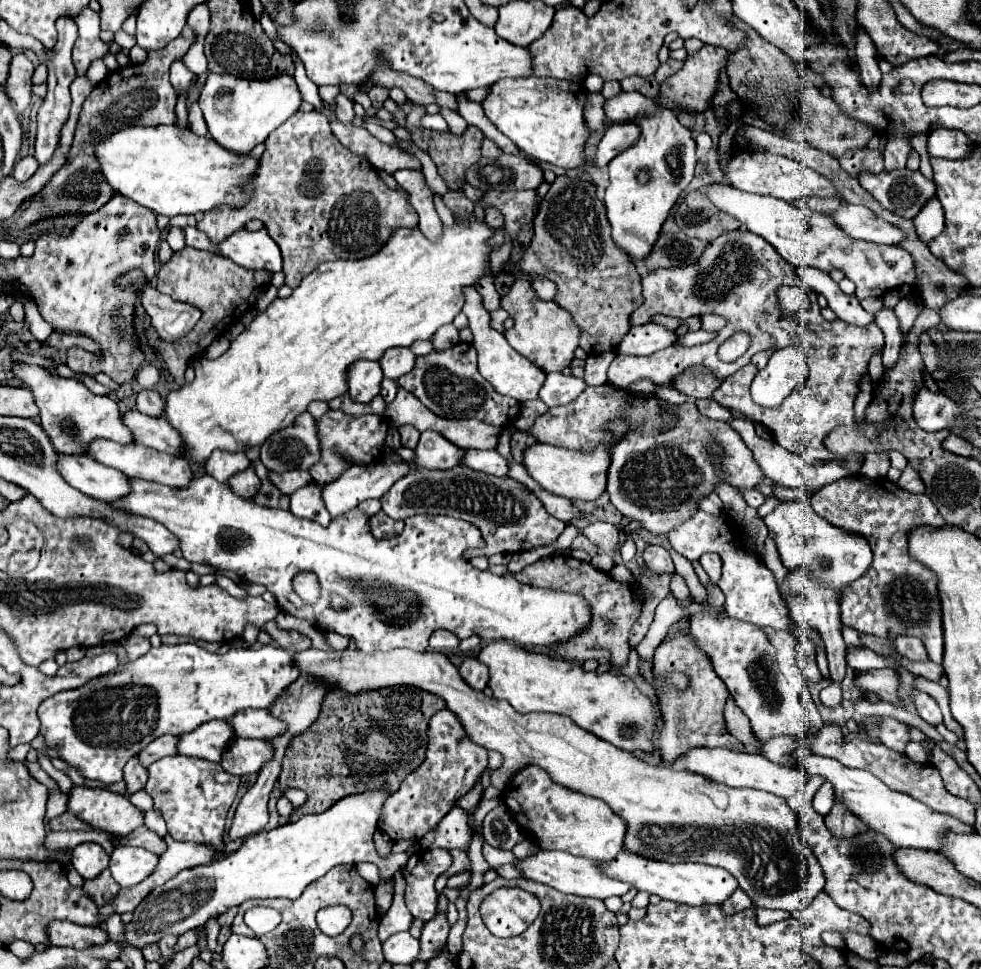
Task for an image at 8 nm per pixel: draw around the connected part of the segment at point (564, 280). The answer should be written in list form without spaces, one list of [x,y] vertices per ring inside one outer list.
[[[561,175],[561,181],[555,181],[535,217],[535,237],[531,247],[523,253],[521,269],[529,277],[545,277],[557,285],[557,293],[553,301],[573,315],[581,331],[579,347],[587,355],[599,355],[605,351],[615,351],[625,333],[629,331],[629,315],[643,303],[641,297],[641,277],[635,265],[615,247],[611,239],[609,221],[605,217],[605,205],[597,197],[595,187],[583,179],[571,179]]]

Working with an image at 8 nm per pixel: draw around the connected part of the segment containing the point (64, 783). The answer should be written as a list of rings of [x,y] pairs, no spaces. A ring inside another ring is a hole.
[[[39,753],[39,765],[41,765],[41,769],[43,769],[51,779],[55,779],[55,781],[57,781],[59,789],[61,789],[65,795],[69,795],[69,793],[71,793],[71,789],[73,789],[73,781],[71,781],[65,773],[57,771],[57,769],[51,765],[51,761],[47,761],[47,759],[49,759],[49,757],[47,757],[45,753]]]

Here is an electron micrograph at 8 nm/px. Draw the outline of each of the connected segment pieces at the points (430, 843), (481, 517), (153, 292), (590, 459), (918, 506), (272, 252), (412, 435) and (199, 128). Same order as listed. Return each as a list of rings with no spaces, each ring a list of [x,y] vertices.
[[[453,807],[435,829],[421,837],[421,847],[457,847],[467,851],[471,837],[473,835],[467,827],[467,813],[459,807]]]
[[[467,465],[447,471],[417,471],[409,477],[403,477],[389,489],[387,497],[381,497],[383,511],[391,519],[407,519],[413,515],[449,515],[463,519],[475,525],[481,531],[485,547],[473,549],[465,559],[479,555],[511,555],[523,549],[533,549],[541,545],[551,545],[563,533],[565,523],[549,515],[543,503],[521,483],[511,477],[493,477],[481,471],[475,471]]]
[[[139,269],[123,273],[115,279],[115,285],[121,289],[133,289],[145,313],[151,317],[159,337],[163,341],[177,341],[189,333],[201,317],[201,311],[193,305],[173,301],[169,295],[159,293]]]
[[[617,417],[609,423],[603,425],[605,429],[605,441],[595,445],[591,451],[581,451],[581,449],[565,449],[557,445],[545,445],[545,443],[535,443],[525,451],[525,467],[529,475],[547,491],[567,497],[567,499],[583,499],[583,501],[595,501],[603,495],[607,487],[607,469],[611,465],[611,445],[629,435],[635,429],[635,423]]]
[[[851,475],[851,477],[845,477],[841,481],[821,487],[811,497],[811,507],[815,509],[815,513],[819,517],[823,517],[831,525],[843,529],[845,533],[865,537],[873,551],[873,561],[869,565],[869,569],[865,571],[865,575],[859,577],[857,581],[853,581],[841,593],[841,621],[847,627],[851,627],[859,633],[865,633],[865,635],[887,637],[887,639],[895,639],[897,635],[917,637],[923,641],[923,645],[929,653],[929,659],[935,663],[941,663],[943,661],[943,621],[941,621],[941,599],[939,599],[939,591],[937,591],[937,577],[923,563],[919,563],[917,559],[913,561],[913,557],[909,555],[909,547],[907,547],[911,529],[923,527],[923,525],[941,529],[945,525],[945,521],[939,515],[937,507],[933,505],[933,501],[927,495],[915,495],[915,493],[903,491],[901,487],[897,487],[895,483],[891,483],[885,477],[867,479],[863,475]]]
[[[189,227],[189,247],[213,251],[213,253],[219,251],[223,257],[235,261],[245,269],[267,269],[271,273],[277,273],[283,267],[281,251],[277,243],[269,237],[269,233],[265,233],[265,229],[255,233],[241,229],[233,233],[229,241],[221,245],[209,245],[209,239],[205,237],[205,233],[201,233],[195,227]]]
[[[403,425],[403,427],[399,427],[399,433],[403,433],[405,437],[403,437],[403,447],[409,447],[409,449],[413,449],[413,445],[417,445],[417,441],[419,441],[419,431],[417,429],[413,429],[411,425]]]
[[[193,103],[189,107],[189,129],[197,135],[207,135],[207,125],[205,125],[203,113],[199,109],[199,103]]]

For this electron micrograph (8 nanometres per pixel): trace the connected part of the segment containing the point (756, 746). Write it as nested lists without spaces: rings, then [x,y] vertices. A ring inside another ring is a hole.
[[[731,695],[724,707],[724,717],[727,730],[746,746],[745,751],[751,754],[759,754],[760,744],[752,735],[749,719],[737,707]]]

